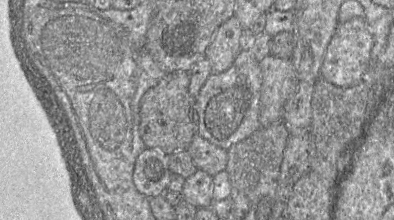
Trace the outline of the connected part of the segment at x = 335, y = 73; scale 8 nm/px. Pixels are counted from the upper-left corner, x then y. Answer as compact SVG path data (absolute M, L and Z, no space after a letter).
M353 17L340 23L327 46L320 68L320 76L341 87L353 86L362 80L368 80L367 71L373 44L373 34L365 18Z

